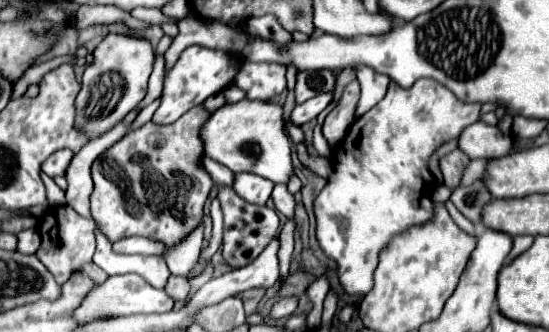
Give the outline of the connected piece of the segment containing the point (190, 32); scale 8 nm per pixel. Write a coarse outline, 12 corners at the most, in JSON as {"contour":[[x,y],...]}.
{"contour":[[198,17],[178,23],[166,57],[166,73],[176,57],[202,45],[240,53],[250,41],[248,31],[224,23],[204,23]]}

